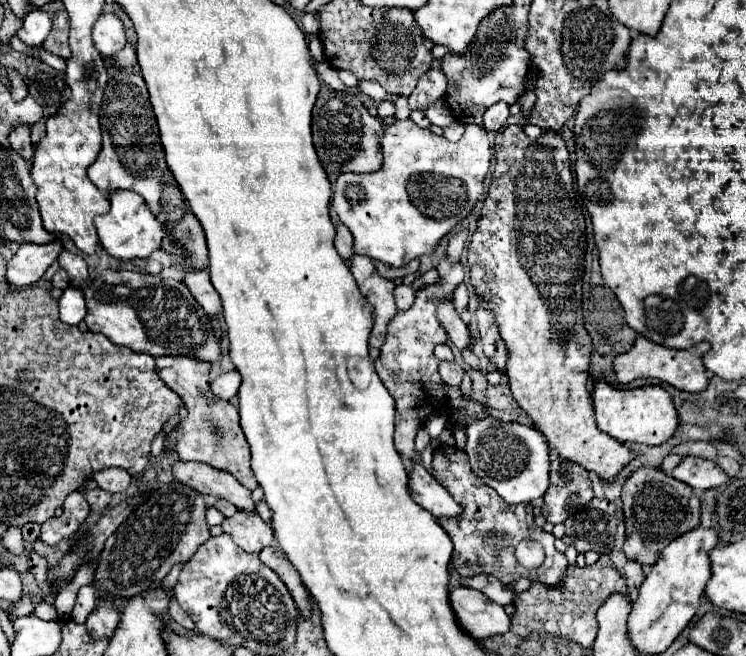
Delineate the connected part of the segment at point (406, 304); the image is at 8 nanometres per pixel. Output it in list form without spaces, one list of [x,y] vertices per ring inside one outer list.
[[[396,286],[396,306],[398,306],[398,310],[406,310],[406,308],[410,308],[410,304],[414,302],[414,296],[416,296],[416,288],[412,288],[412,286]]]

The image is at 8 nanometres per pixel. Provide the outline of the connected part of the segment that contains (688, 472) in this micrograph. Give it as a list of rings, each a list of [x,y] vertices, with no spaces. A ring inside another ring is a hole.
[[[694,456],[684,458],[682,464],[672,470],[672,476],[676,480],[682,480],[684,484],[688,484],[694,490],[718,488],[718,486],[724,486],[730,480],[726,476],[726,472],[714,460],[694,458]]]

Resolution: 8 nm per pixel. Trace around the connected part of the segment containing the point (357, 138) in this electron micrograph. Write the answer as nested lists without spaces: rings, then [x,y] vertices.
[[[324,86],[320,100],[316,100],[312,110],[312,138],[316,154],[328,174],[328,178],[334,182],[338,174],[342,172],[376,172],[382,168],[382,122],[368,114],[368,110],[362,106],[362,102],[348,94],[348,92],[334,92],[330,94]]]

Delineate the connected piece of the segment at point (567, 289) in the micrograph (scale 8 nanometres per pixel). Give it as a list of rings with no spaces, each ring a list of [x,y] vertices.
[[[504,128],[496,134],[494,154],[500,172],[494,172],[492,176],[478,228],[468,246],[470,282],[476,296],[482,298],[484,306],[496,316],[496,326],[508,348],[506,376],[510,380],[512,396],[520,408],[532,418],[534,426],[562,458],[584,466],[602,480],[614,482],[618,472],[638,454],[598,430],[592,400],[586,390],[592,354],[592,338],[588,336],[582,318],[586,218],[582,196],[574,190],[566,144],[556,132],[544,132],[542,138],[530,140],[522,136],[522,128]]]

